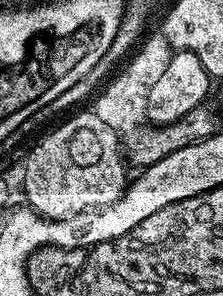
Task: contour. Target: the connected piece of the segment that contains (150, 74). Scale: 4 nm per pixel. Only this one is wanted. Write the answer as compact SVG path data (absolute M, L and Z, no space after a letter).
M155 31L146 39L147 37L125 64L127 67L124 73L121 76L118 74L113 76L114 81L102 94L100 94L101 92L97 94L99 97L95 105L92 106L95 117L120 135L131 133L147 120L148 91L163 76L174 52L168 43L168 39L161 31Z

